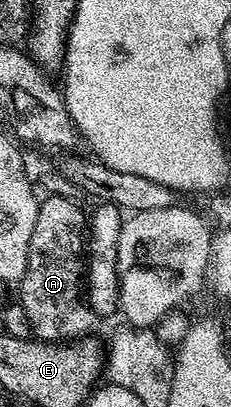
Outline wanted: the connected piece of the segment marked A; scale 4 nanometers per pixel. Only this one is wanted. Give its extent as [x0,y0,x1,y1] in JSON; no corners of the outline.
[20,196,96,343]

